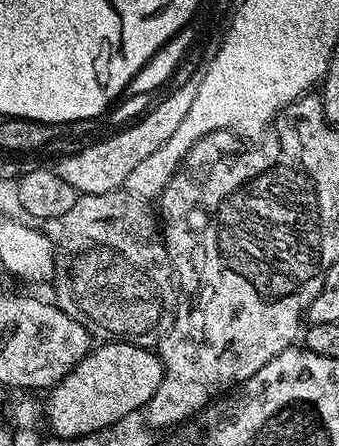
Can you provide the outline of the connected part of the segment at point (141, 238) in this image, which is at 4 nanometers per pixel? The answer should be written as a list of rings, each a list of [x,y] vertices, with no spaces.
[[[118,190],[107,194],[78,195],[75,206],[71,206],[71,210],[67,210],[67,214],[59,214],[59,218],[44,221],[43,231],[49,237],[49,241],[52,242],[55,249],[55,275],[52,277],[51,285],[53,284],[53,292],[57,295],[55,297],[57,307],[62,308],[71,318],[75,318],[75,322],[79,322],[79,326],[86,328],[90,337],[96,338],[98,341],[134,344],[140,348],[153,348],[160,345],[161,337],[168,332],[173,324],[173,317],[177,315],[179,288],[175,283],[173,263],[169,261],[159,216],[150,201],[128,190]]]

